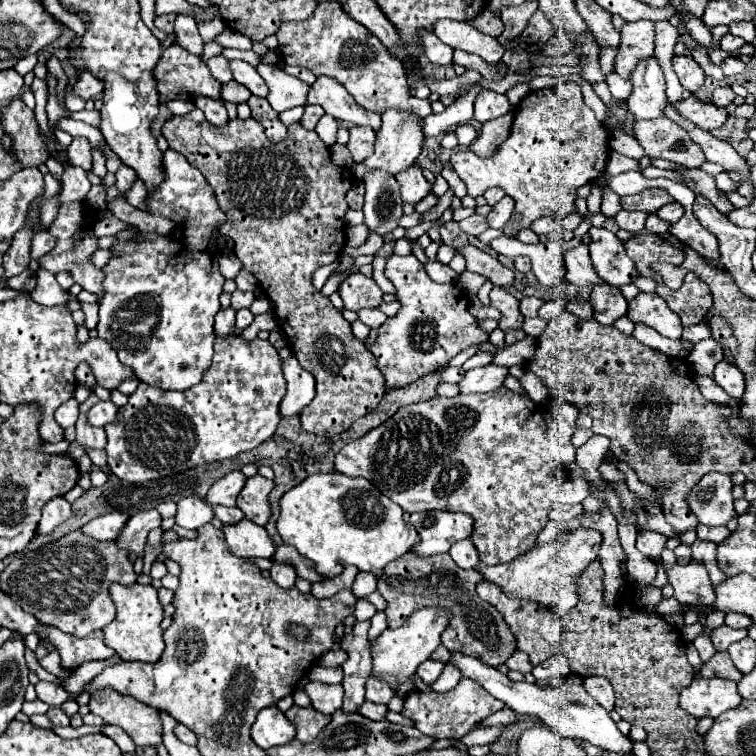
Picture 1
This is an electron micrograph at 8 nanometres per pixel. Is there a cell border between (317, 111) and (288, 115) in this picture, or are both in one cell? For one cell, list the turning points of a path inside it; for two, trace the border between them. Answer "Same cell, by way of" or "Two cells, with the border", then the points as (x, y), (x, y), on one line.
Two cells, with the border (300, 122), (301, 118), (303, 117), (303, 114), (305, 113), (305, 105)

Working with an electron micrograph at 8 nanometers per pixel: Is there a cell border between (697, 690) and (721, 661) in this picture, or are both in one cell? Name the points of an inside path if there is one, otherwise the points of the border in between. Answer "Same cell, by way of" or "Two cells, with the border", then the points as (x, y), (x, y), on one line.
Two cells, with the border (700, 677), (719, 677), (722, 679), (734, 680), (738, 683)

